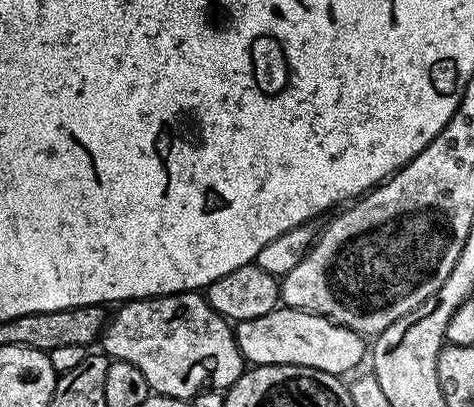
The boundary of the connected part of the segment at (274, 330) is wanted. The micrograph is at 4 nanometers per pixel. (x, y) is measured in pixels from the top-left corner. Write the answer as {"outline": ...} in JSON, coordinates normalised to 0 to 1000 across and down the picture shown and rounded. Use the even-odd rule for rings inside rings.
{"outline":[[[574,759],[563,774],[546,774],[546,784],[498,791],[496,816],[508,875],[527,899],[637,897],[730,921],[743,919],[743,907],[774,877],[774,838],[762,821],[637,759]]]}

